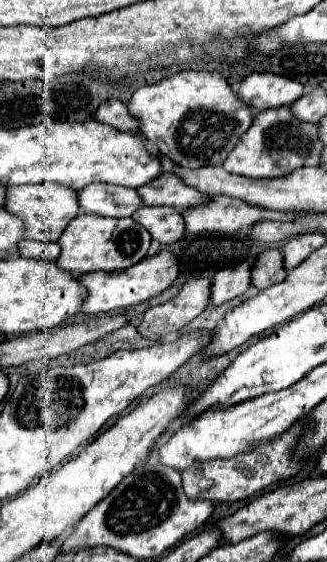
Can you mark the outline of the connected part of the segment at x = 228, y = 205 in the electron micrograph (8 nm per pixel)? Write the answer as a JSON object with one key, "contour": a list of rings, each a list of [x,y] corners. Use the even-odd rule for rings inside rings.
{"contour":[[[215,196],[209,204],[189,208],[183,212],[187,232],[225,232],[233,234],[241,228],[249,228],[259,220],[295,220],[307,212],[275,212],[269,208],[259,208],[243,200],[229,196]]]}

